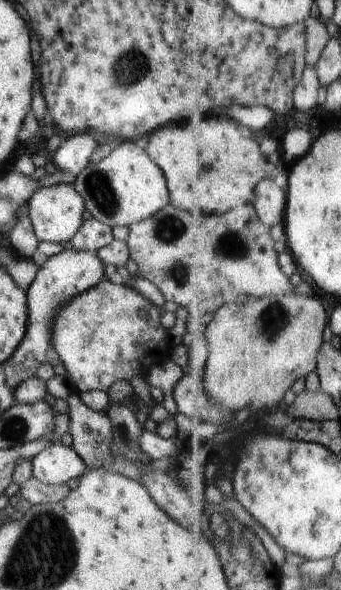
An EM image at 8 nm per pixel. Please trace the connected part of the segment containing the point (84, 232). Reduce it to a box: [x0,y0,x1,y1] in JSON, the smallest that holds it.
[70,217,113,253]

